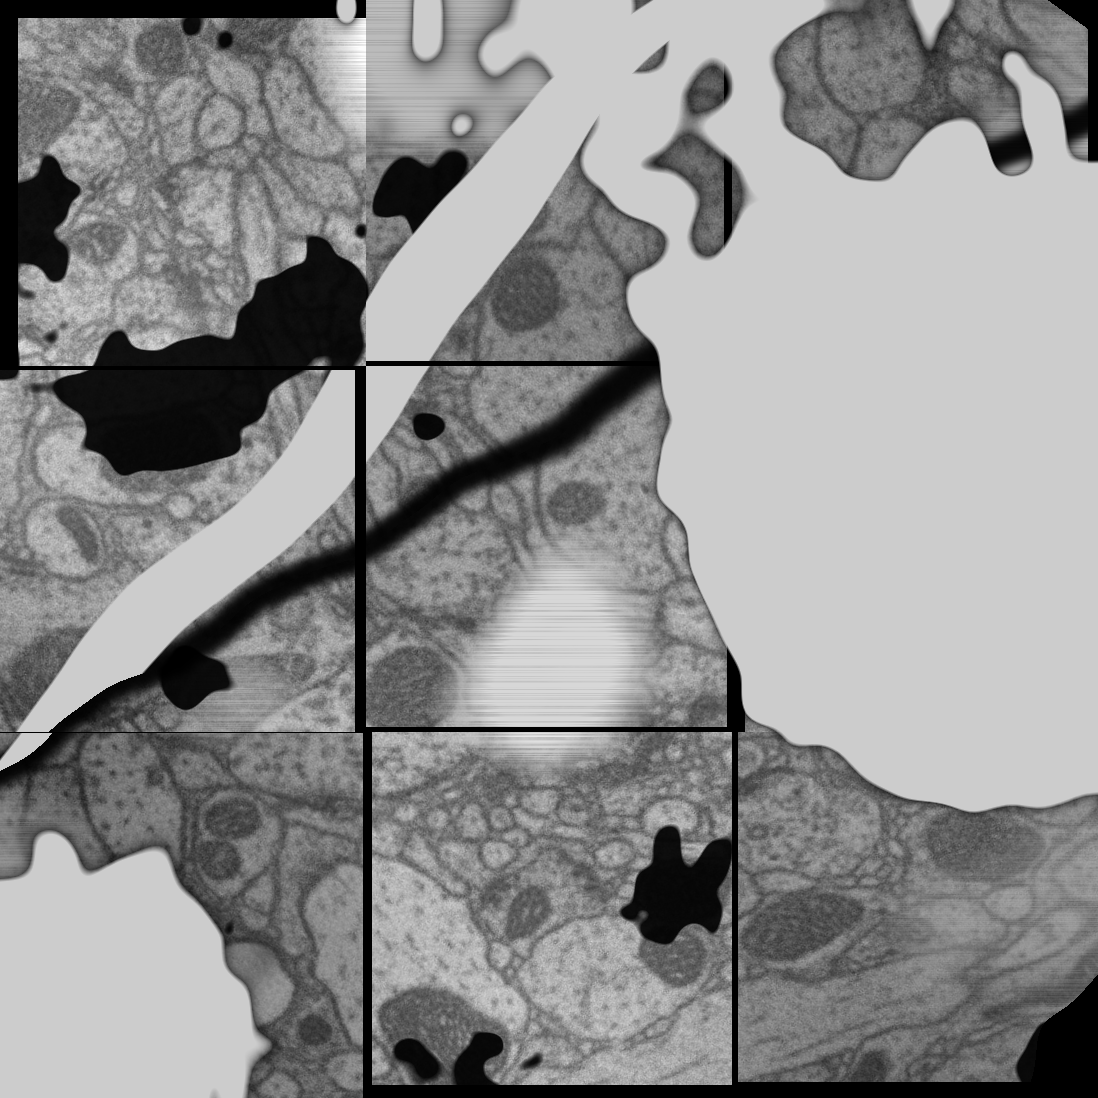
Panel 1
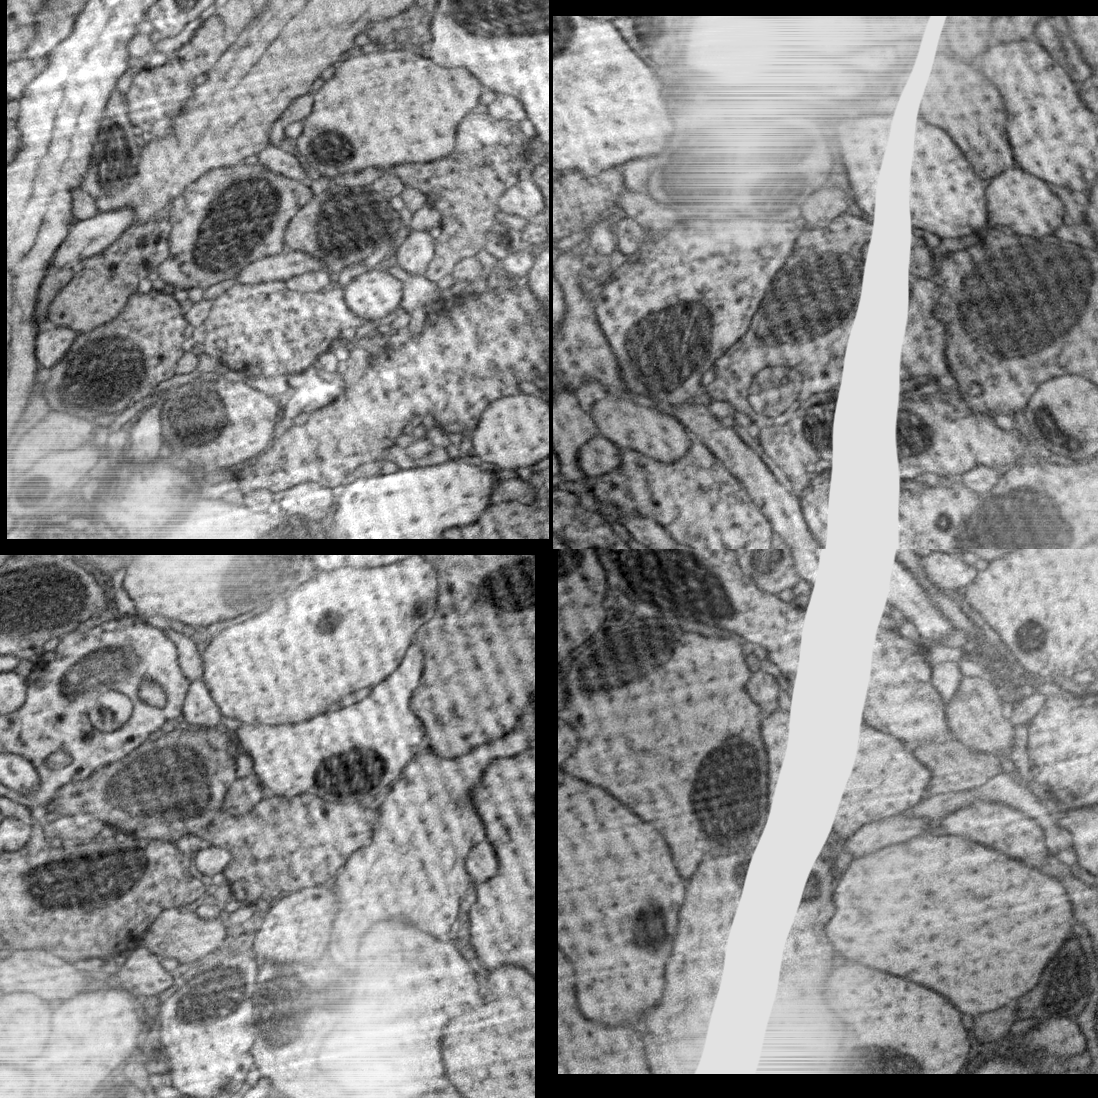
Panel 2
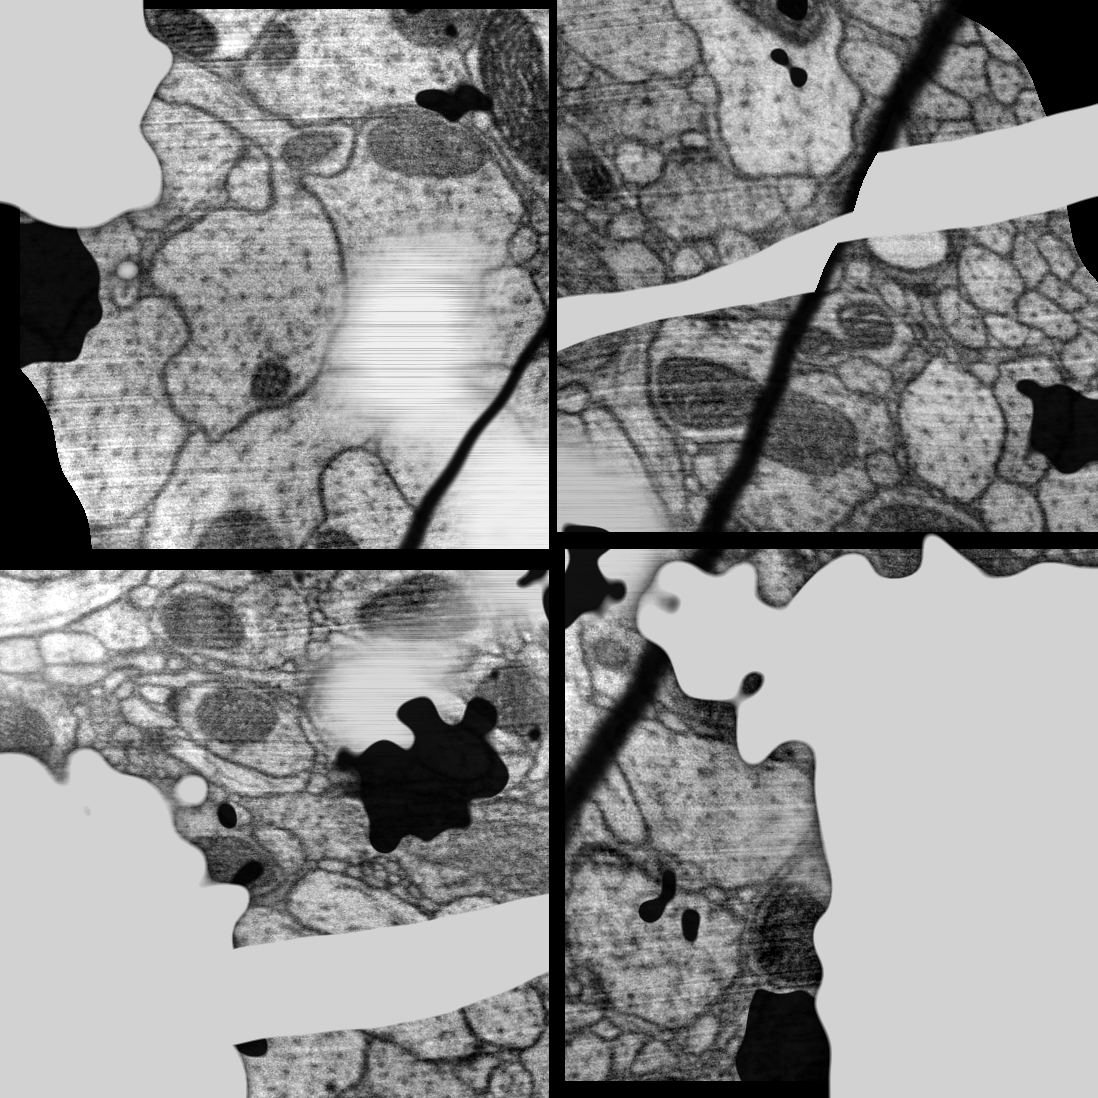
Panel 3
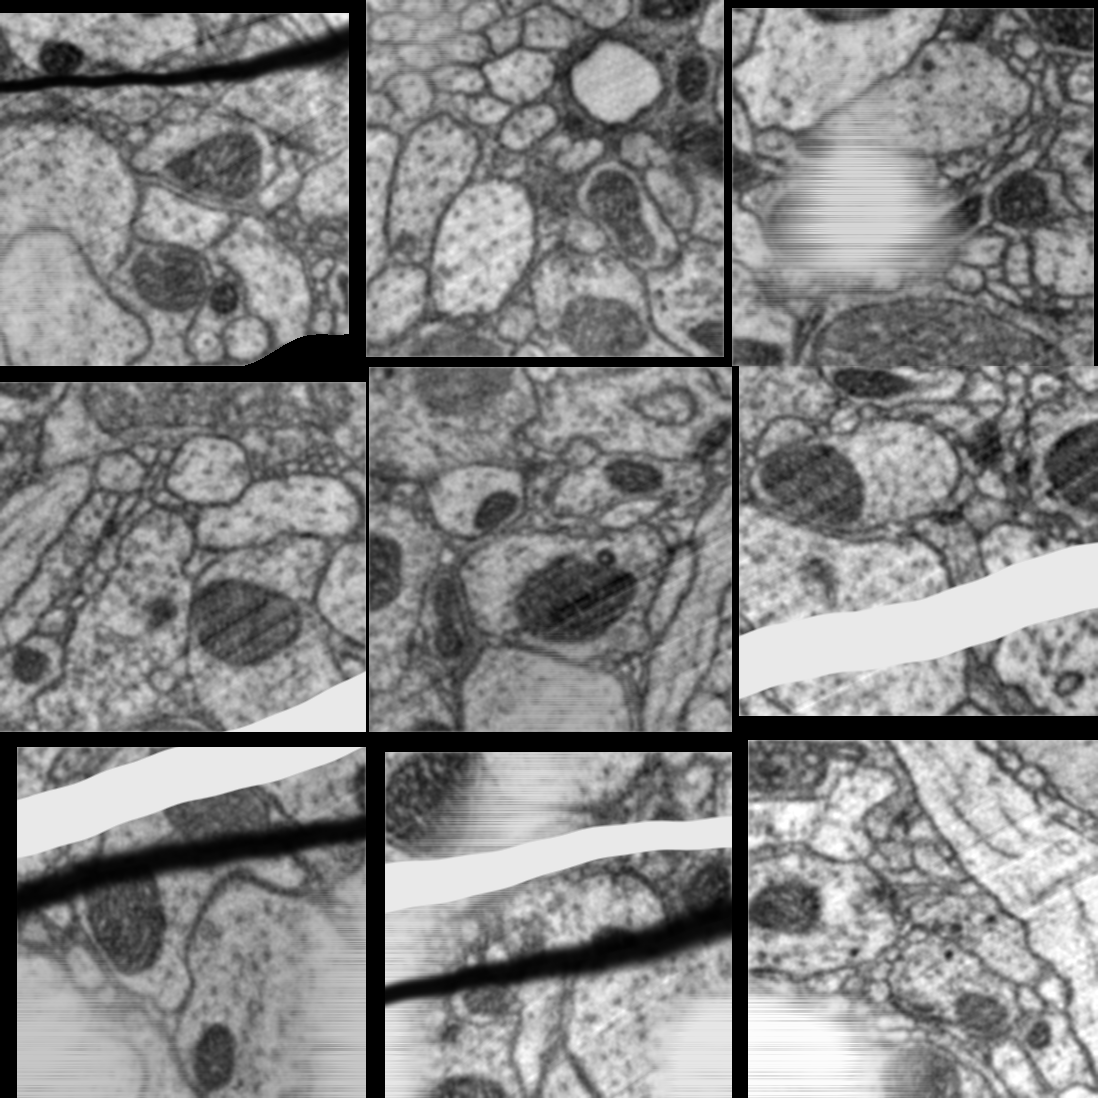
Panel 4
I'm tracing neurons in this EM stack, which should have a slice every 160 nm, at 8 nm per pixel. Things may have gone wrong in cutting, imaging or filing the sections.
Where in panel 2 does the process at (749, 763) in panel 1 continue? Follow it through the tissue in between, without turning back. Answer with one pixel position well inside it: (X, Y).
(312, 393)

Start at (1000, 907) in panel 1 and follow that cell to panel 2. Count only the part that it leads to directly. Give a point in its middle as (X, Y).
(53, 343)

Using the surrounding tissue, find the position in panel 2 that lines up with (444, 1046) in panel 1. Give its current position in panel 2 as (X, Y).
(517, 6)

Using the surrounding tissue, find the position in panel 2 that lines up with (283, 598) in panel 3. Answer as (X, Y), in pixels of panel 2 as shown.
(145, 293)

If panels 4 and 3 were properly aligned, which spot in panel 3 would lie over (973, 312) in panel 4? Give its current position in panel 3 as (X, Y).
(510, 820)

